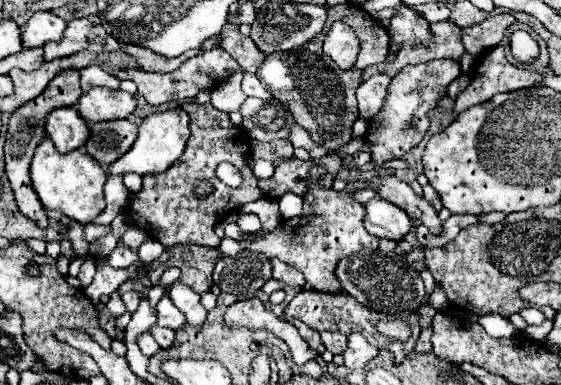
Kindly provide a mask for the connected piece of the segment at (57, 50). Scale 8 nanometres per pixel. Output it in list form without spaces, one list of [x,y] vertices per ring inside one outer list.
[[[86,16],[68,22],[64,38],[60,42],[44,44],[44,60],[56,60],[64,56],[72,56],[80,50],[94,52],[116,52],[120,48],[118,40],[114,40],[100,24],[98,16]]]

